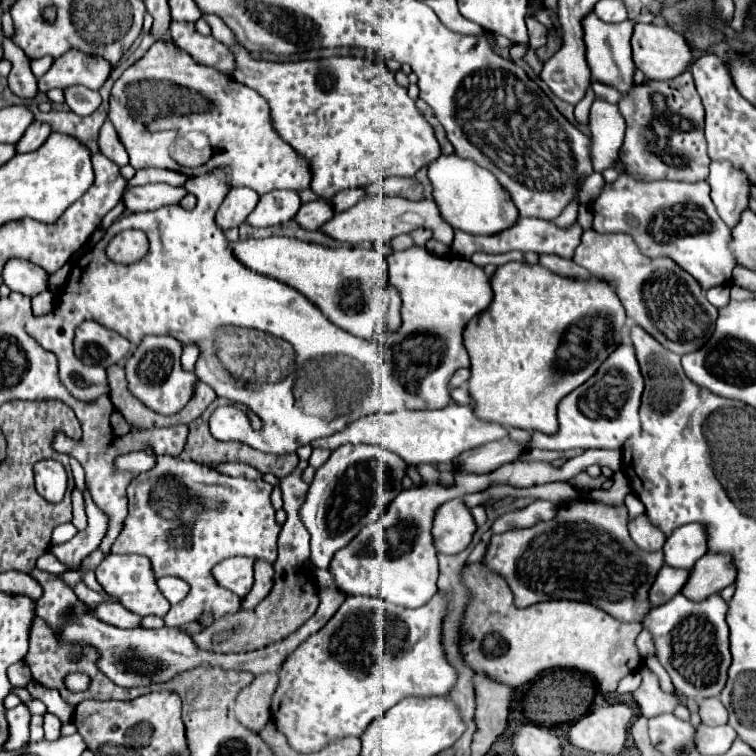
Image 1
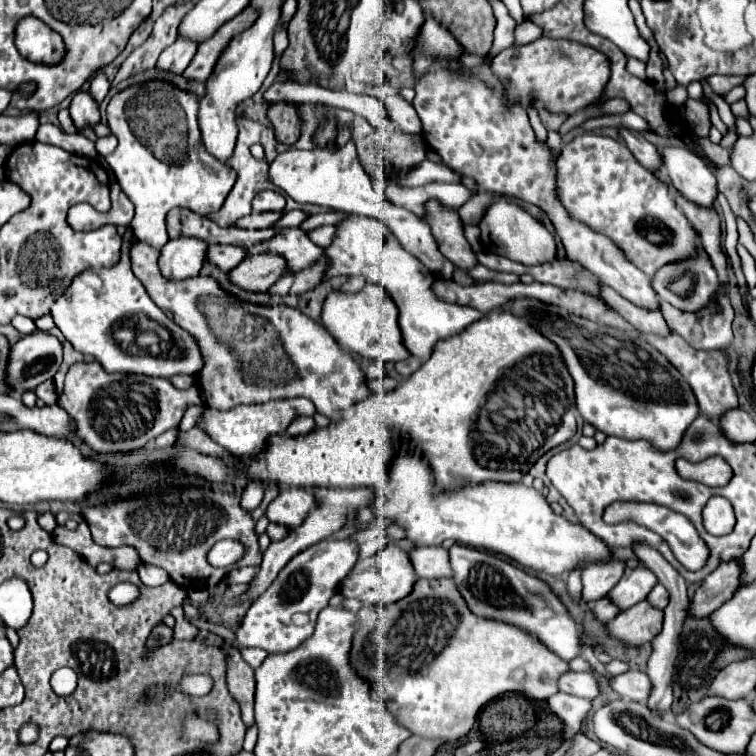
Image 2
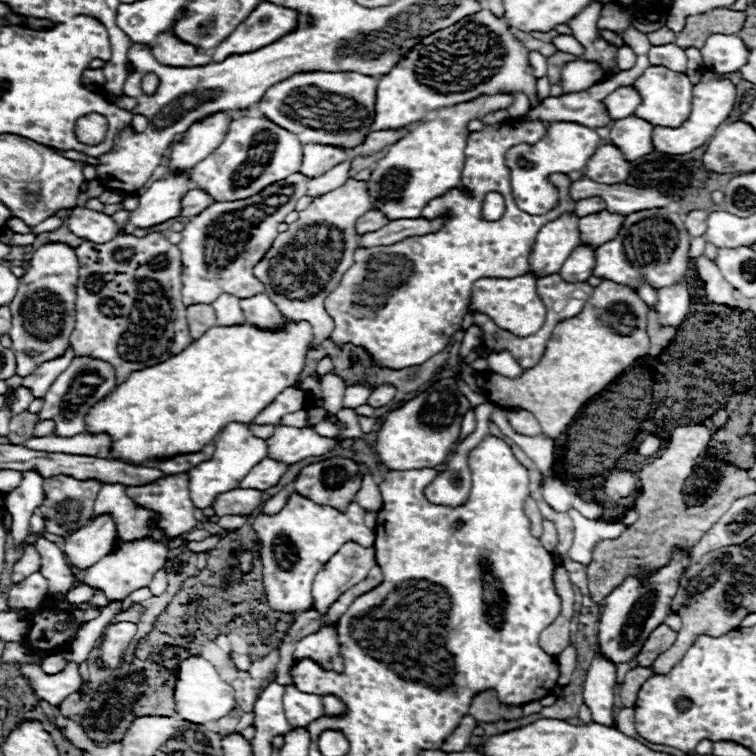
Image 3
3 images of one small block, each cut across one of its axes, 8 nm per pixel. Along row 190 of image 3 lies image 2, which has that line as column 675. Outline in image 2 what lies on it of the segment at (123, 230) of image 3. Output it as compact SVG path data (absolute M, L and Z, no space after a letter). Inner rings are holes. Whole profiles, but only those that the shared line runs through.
M664 146L662 168L668 172L674 188L688 200L710 208L716 198L716 176L694 152L682 146Z

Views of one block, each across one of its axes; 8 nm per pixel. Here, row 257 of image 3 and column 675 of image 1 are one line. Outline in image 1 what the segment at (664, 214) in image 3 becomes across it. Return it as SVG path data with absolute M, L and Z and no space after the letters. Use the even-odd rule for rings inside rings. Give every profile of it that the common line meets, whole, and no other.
M676 594L670 602L646 612L642 620L642 628L646 628L654 638L656 658L670 674L676 692L684 694L686 698L718 696L726 684L726 670L732 658L728 650L728 624L724 616L726 602L720 598L720 594L712 594L702 602L690 602L682 594Z

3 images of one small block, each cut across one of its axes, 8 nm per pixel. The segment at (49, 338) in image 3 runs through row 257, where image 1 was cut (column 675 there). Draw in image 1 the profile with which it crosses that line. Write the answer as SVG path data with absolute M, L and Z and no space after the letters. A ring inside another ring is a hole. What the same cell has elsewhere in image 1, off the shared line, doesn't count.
M636 24L632 34L632 60L638 70L646 74L650 80L670 80L678 74L682 74L690 60L692 50L686 44L686 40L674 32L670 26L654 26L654 24Z

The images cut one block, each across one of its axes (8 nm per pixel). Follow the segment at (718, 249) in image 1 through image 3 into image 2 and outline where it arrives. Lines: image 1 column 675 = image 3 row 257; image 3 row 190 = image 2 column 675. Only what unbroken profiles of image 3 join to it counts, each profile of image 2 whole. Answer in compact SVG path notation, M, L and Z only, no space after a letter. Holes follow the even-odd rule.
M696 248L692 258L662 266L652 278L652 288L656 290L656 294L662 300L668 300L672 306L678 306L680 310L686 310L686 312L694 312L694 310L704 308L708 304L710 296L714 296L718 292L718 276L710 264L706 252L702 248Z

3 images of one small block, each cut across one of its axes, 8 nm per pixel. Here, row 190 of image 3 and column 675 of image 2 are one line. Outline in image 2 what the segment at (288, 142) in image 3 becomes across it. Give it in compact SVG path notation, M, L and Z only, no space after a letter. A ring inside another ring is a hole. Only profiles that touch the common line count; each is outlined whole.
M588 132L568 142L556 164L560 198L568 214L612 238L648 276L654 276L664 264L694 254L698 234L674 206L668 186L656 180L618 140Z

